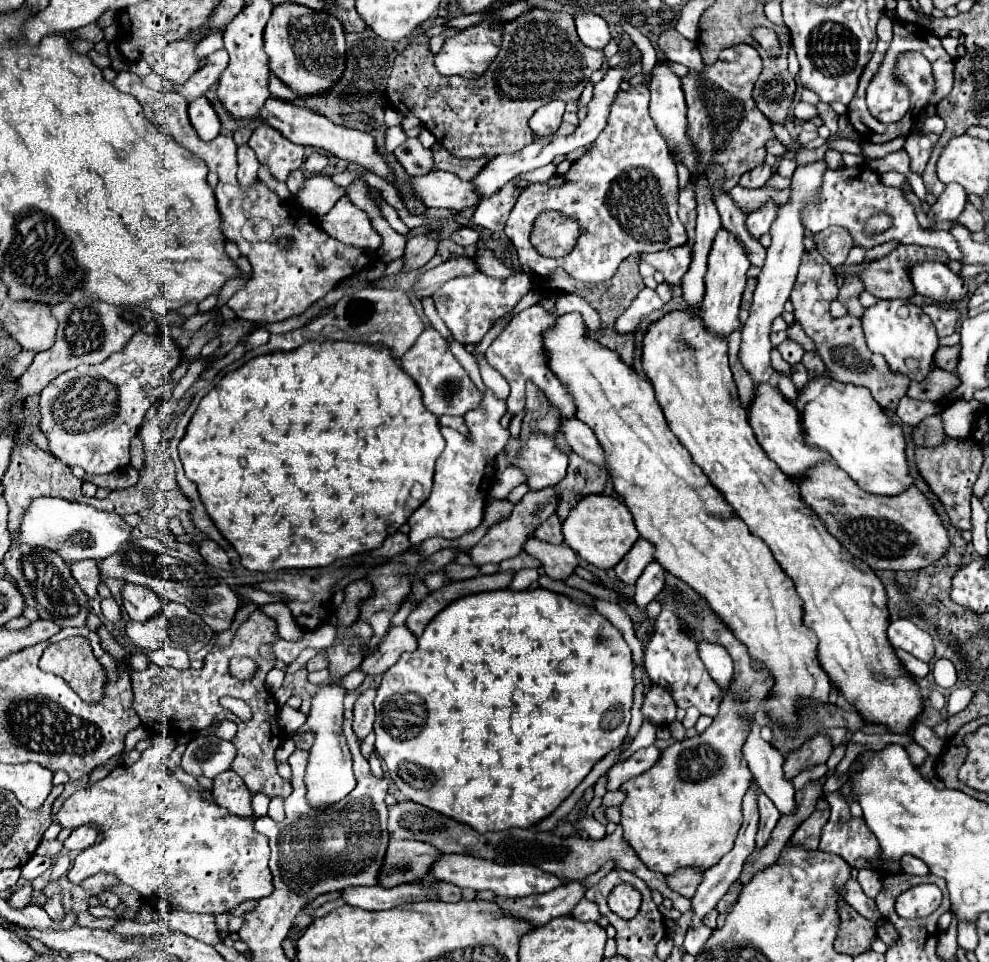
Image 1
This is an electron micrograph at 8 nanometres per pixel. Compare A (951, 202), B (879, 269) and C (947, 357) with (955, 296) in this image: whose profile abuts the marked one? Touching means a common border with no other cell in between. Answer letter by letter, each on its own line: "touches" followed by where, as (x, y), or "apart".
A: apart
B: touches (921, 262)
C: apart

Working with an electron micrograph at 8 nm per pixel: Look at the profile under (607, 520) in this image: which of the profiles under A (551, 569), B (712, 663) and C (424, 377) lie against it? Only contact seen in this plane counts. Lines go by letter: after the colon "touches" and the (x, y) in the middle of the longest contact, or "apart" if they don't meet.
A: touches (572, 549)
B: apart
C: apart

